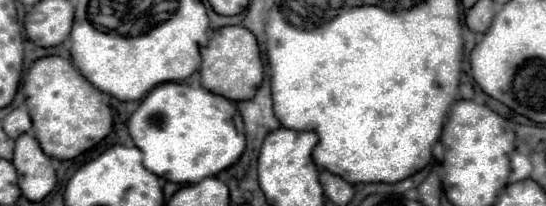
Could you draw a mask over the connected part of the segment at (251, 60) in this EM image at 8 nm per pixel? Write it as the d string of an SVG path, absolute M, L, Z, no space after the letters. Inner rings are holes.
M224 26L220 30L214 30L208 46L204 46L200 54L202 54L200 80L206 90L210 90L212 94L224 96L226 100L232 100L232 102L250 100L256 94L264 78L264 68L260 62L260 50L258 50L256 38L250 30L242 26Z

